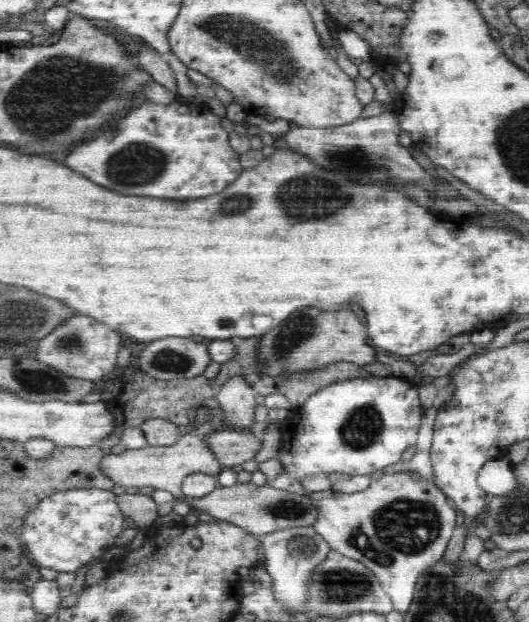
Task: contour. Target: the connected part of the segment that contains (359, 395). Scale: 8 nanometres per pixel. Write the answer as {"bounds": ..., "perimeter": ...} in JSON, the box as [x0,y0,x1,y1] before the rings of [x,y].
{"bounds":[277,375,423,481],"perimeter":[[[392,375],[338,381],[312,393],[306,404],[296,407],[293,416],[283,422],[282,441],[277,455],[283,471],[300,481],[318,474],[326,474],[330,478],[339,474],[365,476],[398,463],[402,453],[415,445],[423,413],[418,387],[411,380]]]}

